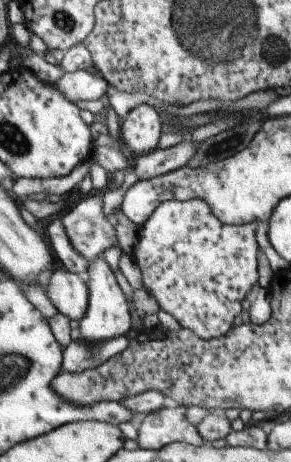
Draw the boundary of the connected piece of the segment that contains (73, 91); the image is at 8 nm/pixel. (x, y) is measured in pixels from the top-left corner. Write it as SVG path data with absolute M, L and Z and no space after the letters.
M80 70L77 72L64 73L61 78L53 82L71 102L77 100L93 101L103 98L109 90L109 83L102 75L102 72L87 72Z

